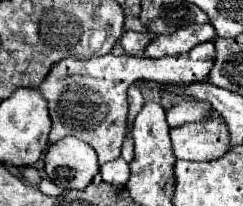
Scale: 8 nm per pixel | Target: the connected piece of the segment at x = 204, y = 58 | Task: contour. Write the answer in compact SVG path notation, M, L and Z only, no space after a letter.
M197 44L183 56L173 58L139 58L139 56L95 56L89 60L65 58L53 66L49 76L39 86L43 98L49 106L49 116L53 122L49 142L63 136L75 136L95 148L99 164L119 158L121 144L127 134L127 88L137 80L155 80L159 84L193 84L205 80L215 64L215 44Z

